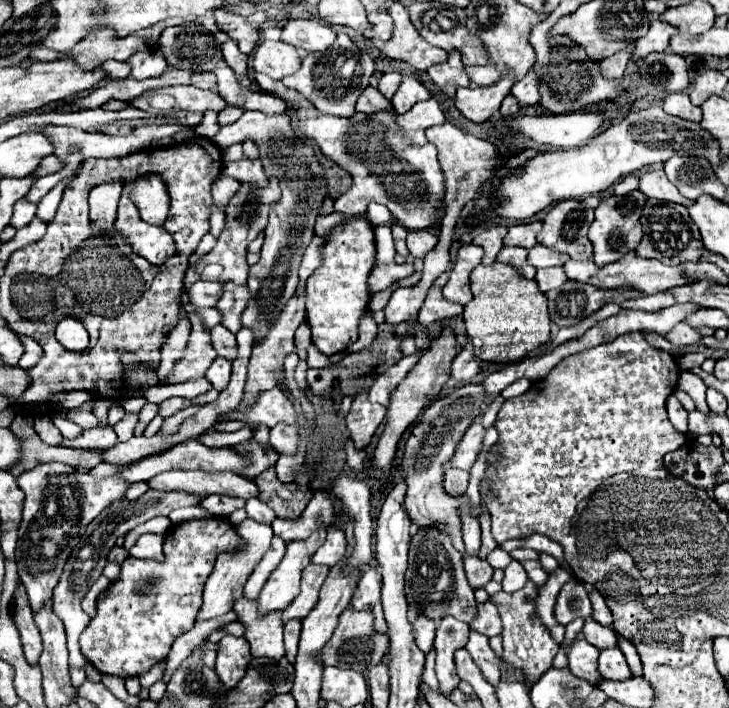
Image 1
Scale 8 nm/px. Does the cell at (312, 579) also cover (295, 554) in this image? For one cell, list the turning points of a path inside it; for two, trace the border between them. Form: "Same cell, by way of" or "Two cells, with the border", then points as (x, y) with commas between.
Two cells, with the border (282, 612), (299, 596), (302, 572), (305, 570), (305, 567), (308, 567), (312, 562)

